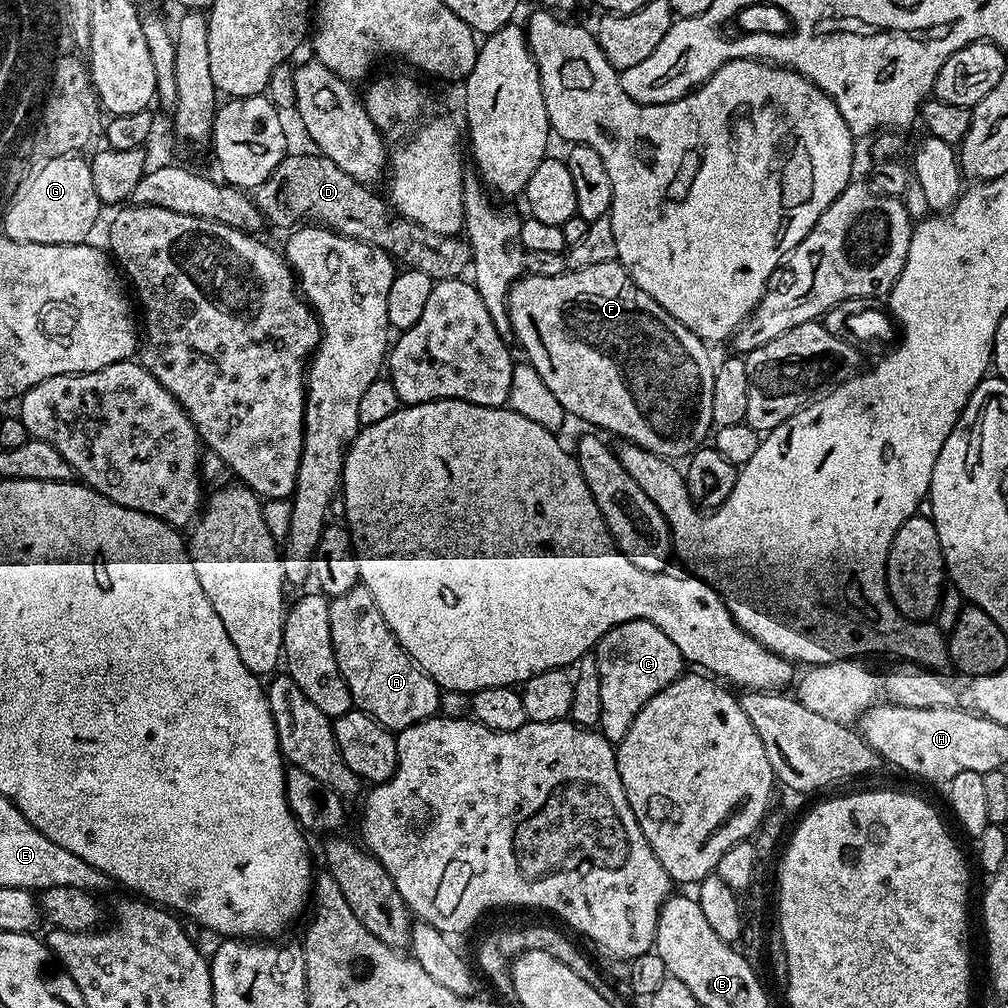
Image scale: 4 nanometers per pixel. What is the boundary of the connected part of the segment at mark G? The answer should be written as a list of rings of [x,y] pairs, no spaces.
[[[80,154],[50,158],[41,163],[21,183],[6,207],[3,235],[35,244],[83,244],[91,237],[88,235],[102,211],[98,194],[94,194],[90,163]]]

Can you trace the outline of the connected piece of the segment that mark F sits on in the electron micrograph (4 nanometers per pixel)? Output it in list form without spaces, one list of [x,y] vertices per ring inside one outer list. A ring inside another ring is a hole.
[[[616,260],[600,262],[584,269],[563,272],[554,278],[538,278],[525,274],[514,281],[512,289],[508,292],[508,317],[512,323],[514,340],[524,347],[524,352],[528,355],[525,356],[527,363],[533,364],[538,374],[542,374],[542,382],[546,382],[546,387],[553,392],[554,398],[562,402],[569,417],[577,416],[578,419],[593,424],[596,427],[593,429],[601,433],[613,432],[614,435],[621,436],[621,441],[642,446],[642,450],[650,450],[673,462],[679,461],[679,456],[691,456],[695,449],[707,441],[704,440],[707,436],[709,439],[714,428],[710,410],[710,405],[714,402],[714,359],[712,360],[711,354],[708,353],[709,345],[699,340],[689,328],[682,326],[682,322],[678,322],[678,318],[670,315],[665,308],[658,306],[658,302],[654,302],[654,298],[650,298],[646,290],[642,290],[633,282],[632,276],[624,269],[623,264]]]

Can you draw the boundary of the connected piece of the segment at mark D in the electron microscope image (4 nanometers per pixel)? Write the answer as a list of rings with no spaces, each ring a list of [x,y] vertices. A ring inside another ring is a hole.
[[[316,152],[287,153],[265,182],[253,191],[256,208],[269,225],[291,229],[303,215],[325,228],[381,248],[403,267],[421,270],[434,282],[459,279],[471,265],[472,248],[458,236],[427,232],[421,224],[397,214],[369,185],[358,183],[341,167]]]

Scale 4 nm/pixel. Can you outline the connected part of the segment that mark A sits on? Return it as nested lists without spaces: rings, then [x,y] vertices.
[[[363,586],[351,588],[342,596],[331,597],[330,638],[334,646],[334,658],[338,662],[338,670],[342,670],[342,678],[352,695],[352,703],[361,712],[377,720],[382,727],[398,733],[403,728],[414,726],[440,712],[441,688],[413,660],[406,650],[396,641],[386,618],[378,610],[378,602],[374,602],[374,594]]]

